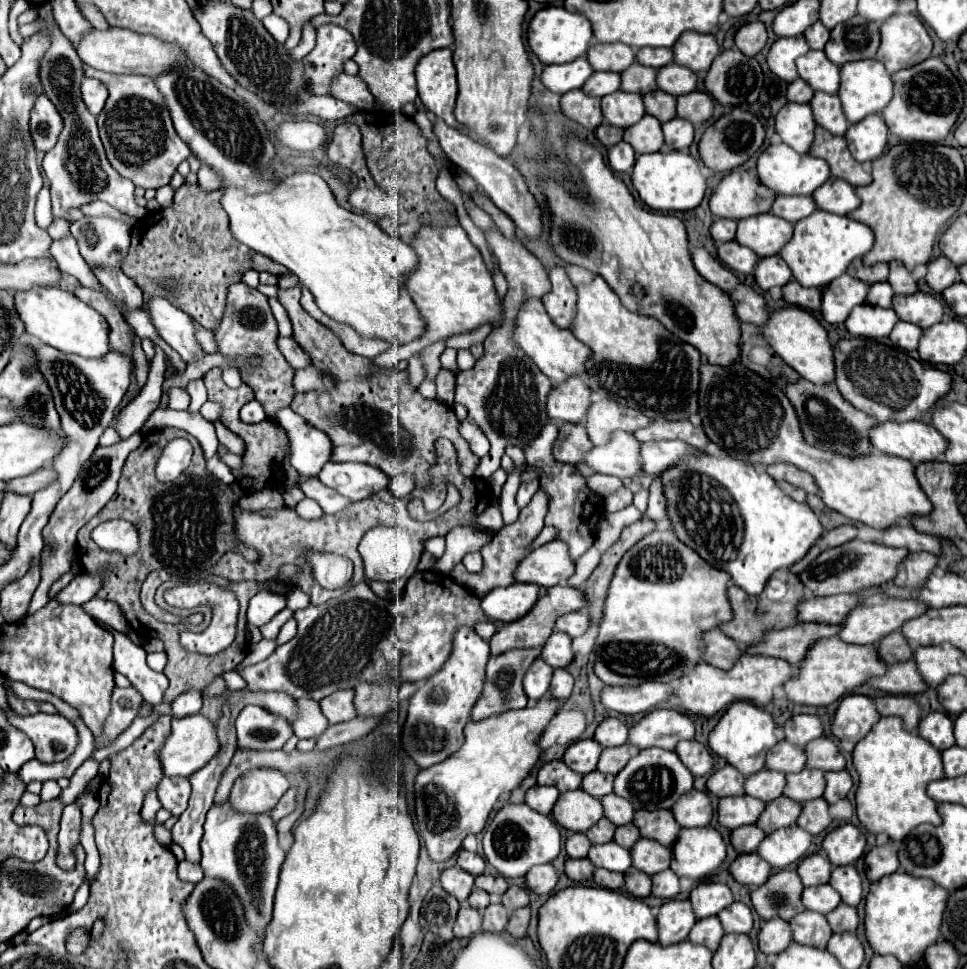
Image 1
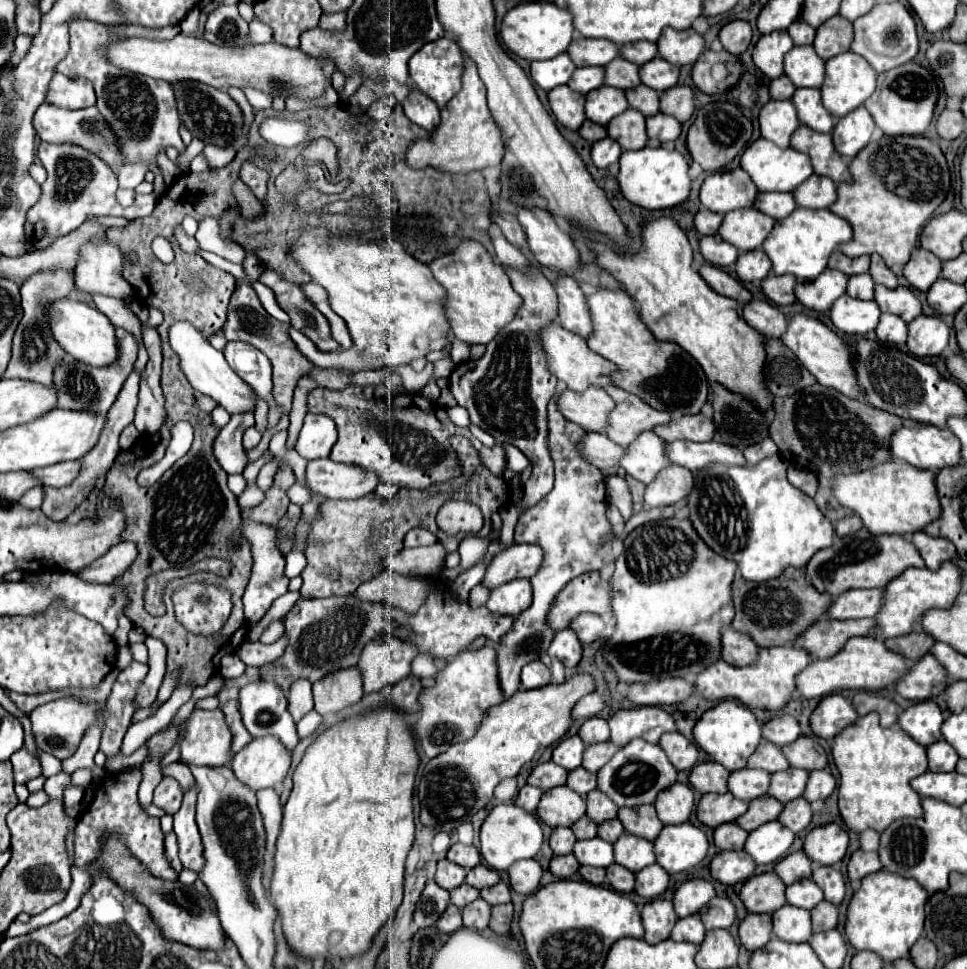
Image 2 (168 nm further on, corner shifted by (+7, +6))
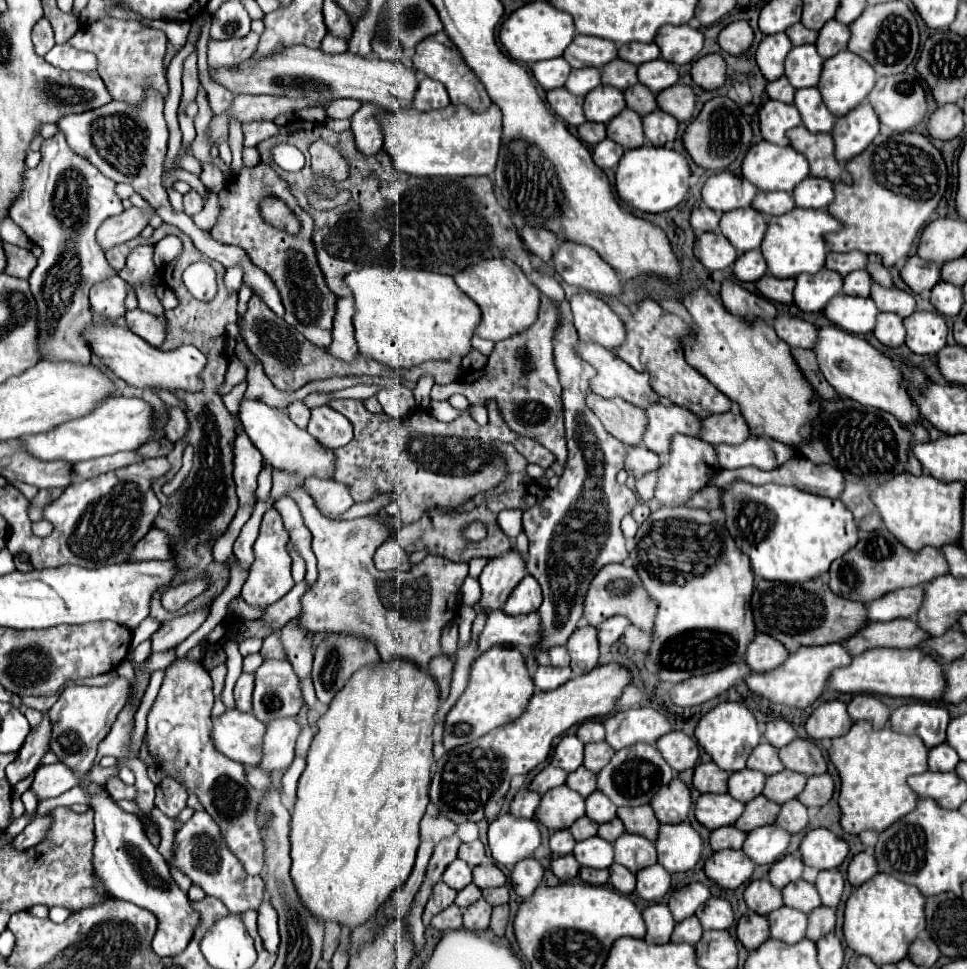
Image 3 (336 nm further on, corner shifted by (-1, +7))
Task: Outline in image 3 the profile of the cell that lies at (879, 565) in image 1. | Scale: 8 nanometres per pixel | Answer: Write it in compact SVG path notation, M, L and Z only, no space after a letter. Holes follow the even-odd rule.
M881 527L873 533L867 533L867 537L861 537L851 551L833 561L829 569L829 587L839 597L869 603L875 601L877 597L883 597L885 593L891 593L893 589L923 585L925 581L941 577L947 571L949 565L945 561L945 555L937 547L923 547L921 551L915 553L905 545L901 545L893 537L893 533Z

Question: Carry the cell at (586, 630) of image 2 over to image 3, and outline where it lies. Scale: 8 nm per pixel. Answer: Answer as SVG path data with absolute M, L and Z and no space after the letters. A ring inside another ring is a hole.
M617 615L617 617L611 617L607 621L603 621L599 625L599 643L601 645L613 645L621 635L623 631L629 627L629 619Z

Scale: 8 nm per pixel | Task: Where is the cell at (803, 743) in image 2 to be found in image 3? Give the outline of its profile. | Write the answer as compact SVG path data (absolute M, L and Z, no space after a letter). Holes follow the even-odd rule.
M793 739L779 751L779 757L785 769L803 773L807 777L827 771L827 761L823 759L823 753L809 739Z

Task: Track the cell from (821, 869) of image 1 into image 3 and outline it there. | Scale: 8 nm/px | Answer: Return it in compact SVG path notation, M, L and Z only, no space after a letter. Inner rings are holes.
M785 855L783 859L779 859L777 863L771 865L769 881L777 889L783 889L787 883L793 883L793 881L801 879L801 873L803 873L803 861L795 855Z

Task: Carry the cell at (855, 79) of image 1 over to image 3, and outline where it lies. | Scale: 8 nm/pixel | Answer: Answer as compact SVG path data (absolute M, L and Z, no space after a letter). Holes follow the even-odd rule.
M841 51L841 53L837 53L825 61L823 71L821 71L821 81L817 87L821 89L821 97L823 97L825 105L829 107L829 111L835 117L843 117L851 109L855 109L861 101L867 99L867 95L875 87L875 81L877 81L877 73L873 71L873 67L863 57L859 57L851 51Z

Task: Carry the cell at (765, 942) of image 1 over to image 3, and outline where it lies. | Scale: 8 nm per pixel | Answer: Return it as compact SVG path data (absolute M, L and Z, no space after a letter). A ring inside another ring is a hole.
M749 913L737 921L735 933L747 951L755 951L769 939L769 921L757 913Z

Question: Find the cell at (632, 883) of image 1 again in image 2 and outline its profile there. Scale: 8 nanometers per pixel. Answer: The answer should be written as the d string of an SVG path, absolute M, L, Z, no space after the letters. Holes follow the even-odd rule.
M621 864L607 866L607 878L617 892L633 892L635 888L635 874L631 870L625 870Z

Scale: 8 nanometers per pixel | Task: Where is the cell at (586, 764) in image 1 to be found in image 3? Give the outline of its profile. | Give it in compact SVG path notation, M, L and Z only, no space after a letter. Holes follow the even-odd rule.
M565 735L553 751L551 765L571 773L577 767L581 767L581 763L583 763L583 743L575 735Z

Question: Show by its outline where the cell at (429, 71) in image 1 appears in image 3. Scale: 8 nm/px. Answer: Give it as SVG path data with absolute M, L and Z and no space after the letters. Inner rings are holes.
M443 31L441 33L435 33L435 35L429 35L425 41L421 41L415 47L413 67L417 71L425 73L427 77L441 81L445 85L445 89L449 91L449 97L451 97L451 103L453 105L465 105L465 107L469 107L471 111L477 111L477 113L489 109L491 99L489 99L485 87L481 85L481 81L477 79L477 75L467 67L467 63L459 55L457 47L449 41L449 37Z

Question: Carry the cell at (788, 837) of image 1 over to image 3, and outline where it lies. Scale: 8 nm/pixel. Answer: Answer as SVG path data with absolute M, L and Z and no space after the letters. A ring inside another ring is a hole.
M777 825L757 827L747 833L747 839L743 843L743 853L755 865L765 865L765 863L771 865L785 855L789 839L791 835Z

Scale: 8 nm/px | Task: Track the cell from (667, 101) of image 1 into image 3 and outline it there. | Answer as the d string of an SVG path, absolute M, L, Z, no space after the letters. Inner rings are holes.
M641 83L625 89L623 93L625 93L625 103L627 103L627 107L633 109L635 113L639 113L641 117L657 109L655 95L653 95L645 85L641 85Z

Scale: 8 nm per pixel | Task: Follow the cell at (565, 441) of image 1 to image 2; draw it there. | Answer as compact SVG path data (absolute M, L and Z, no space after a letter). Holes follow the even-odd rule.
M585 432L585 438L581 438L581 454L599 470L613 470L617 468L617 460L623 456L623 448L601 432Z

